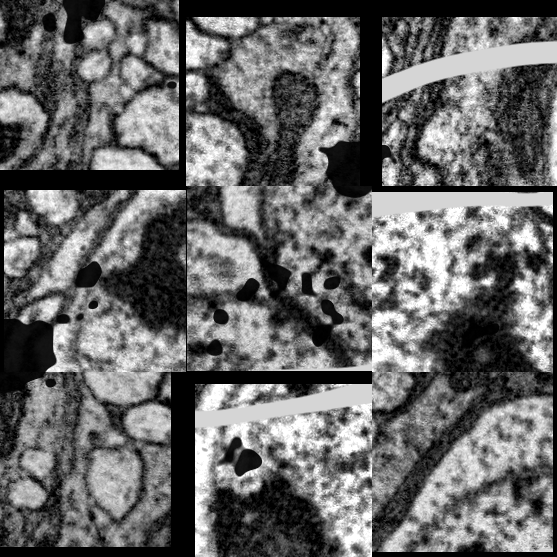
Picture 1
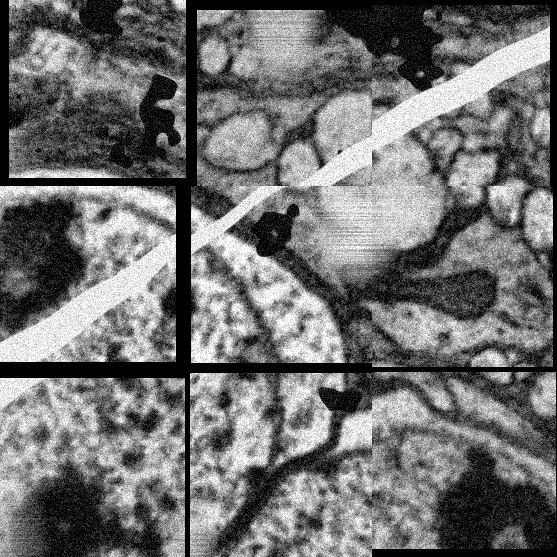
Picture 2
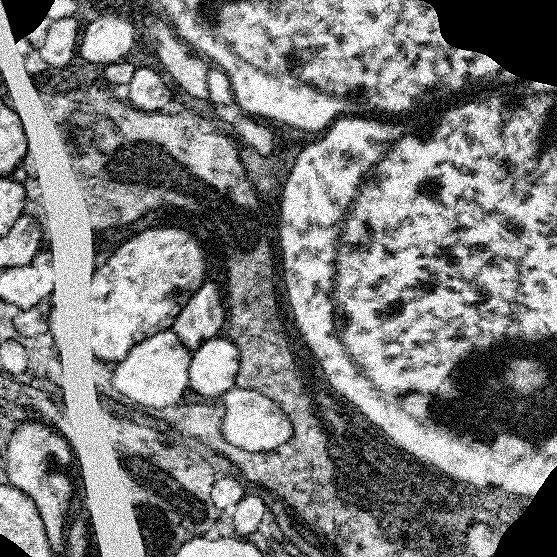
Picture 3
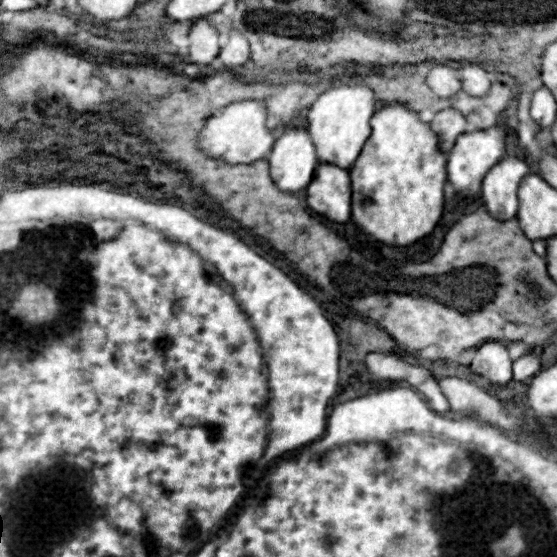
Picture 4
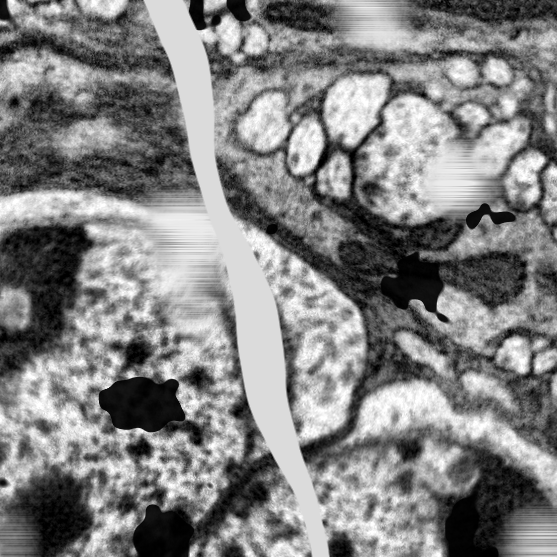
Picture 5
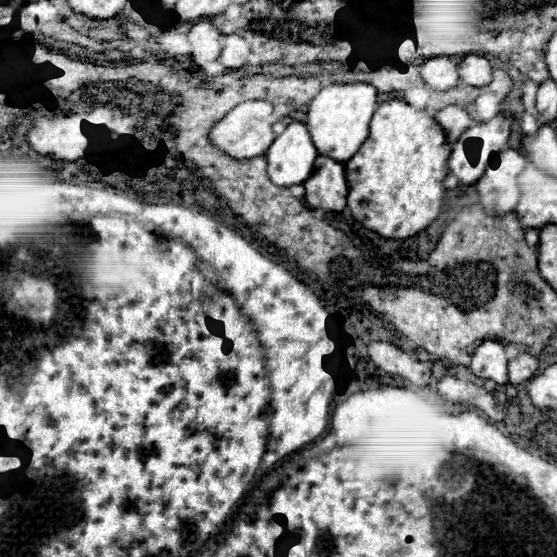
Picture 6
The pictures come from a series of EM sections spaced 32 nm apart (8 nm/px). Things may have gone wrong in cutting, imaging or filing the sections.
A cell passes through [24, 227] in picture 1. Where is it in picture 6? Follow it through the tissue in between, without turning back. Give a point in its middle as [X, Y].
[519, 371]

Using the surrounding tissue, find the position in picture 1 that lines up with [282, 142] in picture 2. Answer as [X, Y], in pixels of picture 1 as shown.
[120, 435]

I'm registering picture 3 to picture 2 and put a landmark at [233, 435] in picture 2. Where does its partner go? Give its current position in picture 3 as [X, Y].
[416, 187]

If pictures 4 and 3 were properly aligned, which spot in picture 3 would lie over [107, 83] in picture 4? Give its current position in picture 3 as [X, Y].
[336, 526]

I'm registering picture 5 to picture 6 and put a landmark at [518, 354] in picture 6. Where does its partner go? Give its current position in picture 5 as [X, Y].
[545, 345]

